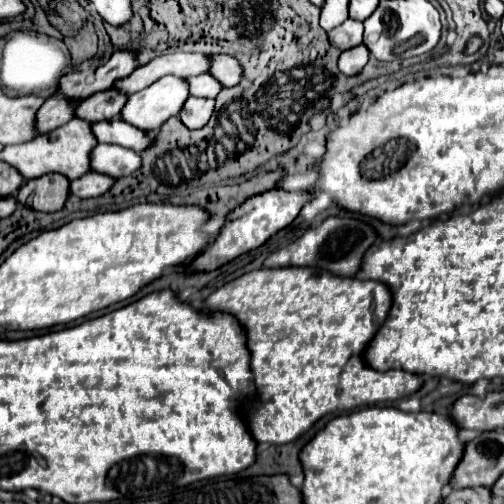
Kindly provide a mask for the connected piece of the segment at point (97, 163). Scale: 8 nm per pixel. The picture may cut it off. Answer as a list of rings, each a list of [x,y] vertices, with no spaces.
[[[98,144],[90,154],[90,170],[112,178],[130,176],[138,168],[140,168],[140,156],[116,144]]]

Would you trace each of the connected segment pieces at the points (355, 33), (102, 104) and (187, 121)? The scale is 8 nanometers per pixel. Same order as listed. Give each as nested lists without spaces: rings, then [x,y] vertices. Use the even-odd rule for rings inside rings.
[[[348,18],[344,24],[330,30],[328,38],[330,38],[330,44],[336,46],[338,50],[348,50],[362,42],[362,30],[364,30],[362,22]]]
[[[114,88],[104,90],[104,92],[96,92],[84,100],[80,100],[80,104],[76,104],[74,108],[74,116],[86,122],[102,122],[102,120],[112,120],[120,116],[120,108],[124,108],[124,100],[126,96],[116,92]]]
[[[188,98],[180,110],[180,120],[188,128],[202,128],[206,120],[212,116],[214,100],[208,98]]]

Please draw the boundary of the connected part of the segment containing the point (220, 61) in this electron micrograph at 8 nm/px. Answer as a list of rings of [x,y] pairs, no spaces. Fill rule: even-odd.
[[[210,54],[208,74],[214,76],[222,86],[234,86],[240,82],[240,64],[232,56]]]

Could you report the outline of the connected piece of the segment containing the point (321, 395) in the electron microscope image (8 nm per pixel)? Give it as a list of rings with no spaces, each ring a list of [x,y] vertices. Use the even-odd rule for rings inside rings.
[[[294,266],[252,270],[224,284],[206,298],[204,306],[200,308],[202,312],[226,312],[232,314],[240,326],[244,324],[250,350],[254,396],[244,398],[238,408],[256,444],[288,444],[310,430],[312,424],[324,414],[346,412],[366,404],[392,402],[416,392],[422,386],[416,374],[404,370],[378,372],[368,368],[362,360],[364,348],[382,326],[382,320],[388,316],[388,308],[392,304],[390,300],[392,296],[380,282],[338,278],[328,272]]]

